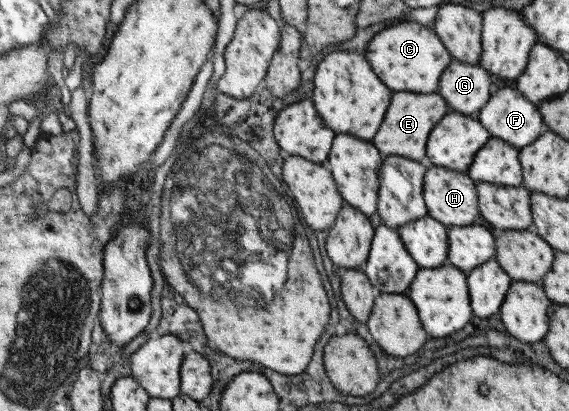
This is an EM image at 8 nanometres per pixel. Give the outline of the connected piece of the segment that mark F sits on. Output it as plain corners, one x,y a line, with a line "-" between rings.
507,86
499,88
497,92
491,95
489,101
481,108
476,118
492,137
503,139
507,144
517,149
531,145
545,130
539,105
531,103
519,89

